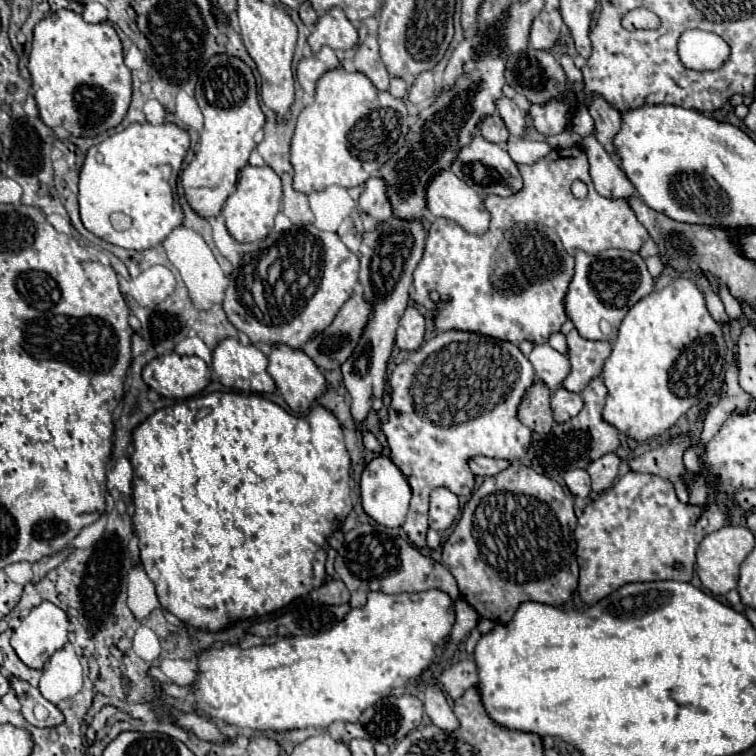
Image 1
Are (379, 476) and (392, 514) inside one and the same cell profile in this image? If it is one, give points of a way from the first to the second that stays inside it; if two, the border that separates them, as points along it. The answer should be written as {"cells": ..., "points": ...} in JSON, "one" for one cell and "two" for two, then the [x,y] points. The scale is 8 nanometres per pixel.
{"cells":"one","points":[[397,493]]}

